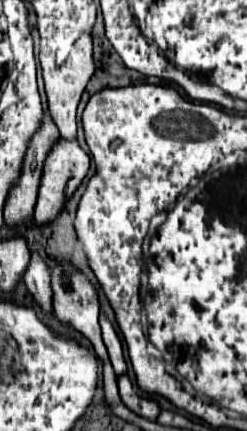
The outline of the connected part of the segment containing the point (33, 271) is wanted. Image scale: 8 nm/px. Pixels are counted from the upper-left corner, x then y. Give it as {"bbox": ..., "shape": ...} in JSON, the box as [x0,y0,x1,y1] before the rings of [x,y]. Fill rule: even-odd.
{"bbox":[24,252,52,314],"shape":[[[32,252],[30,266],[24,274],[24,284],[32,294],[34,302],[40,304],[44,314],[52,314],[52,292],[50,292],[50,270],[38,252]]]}

